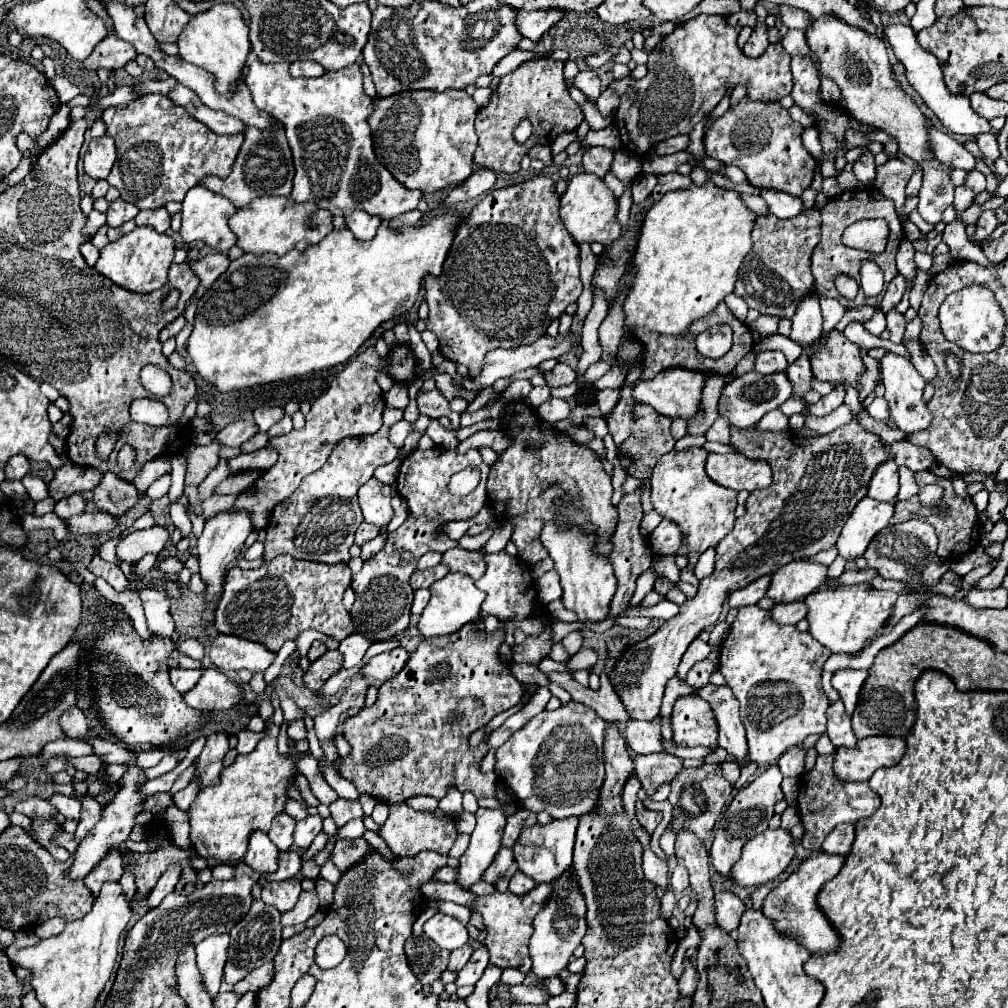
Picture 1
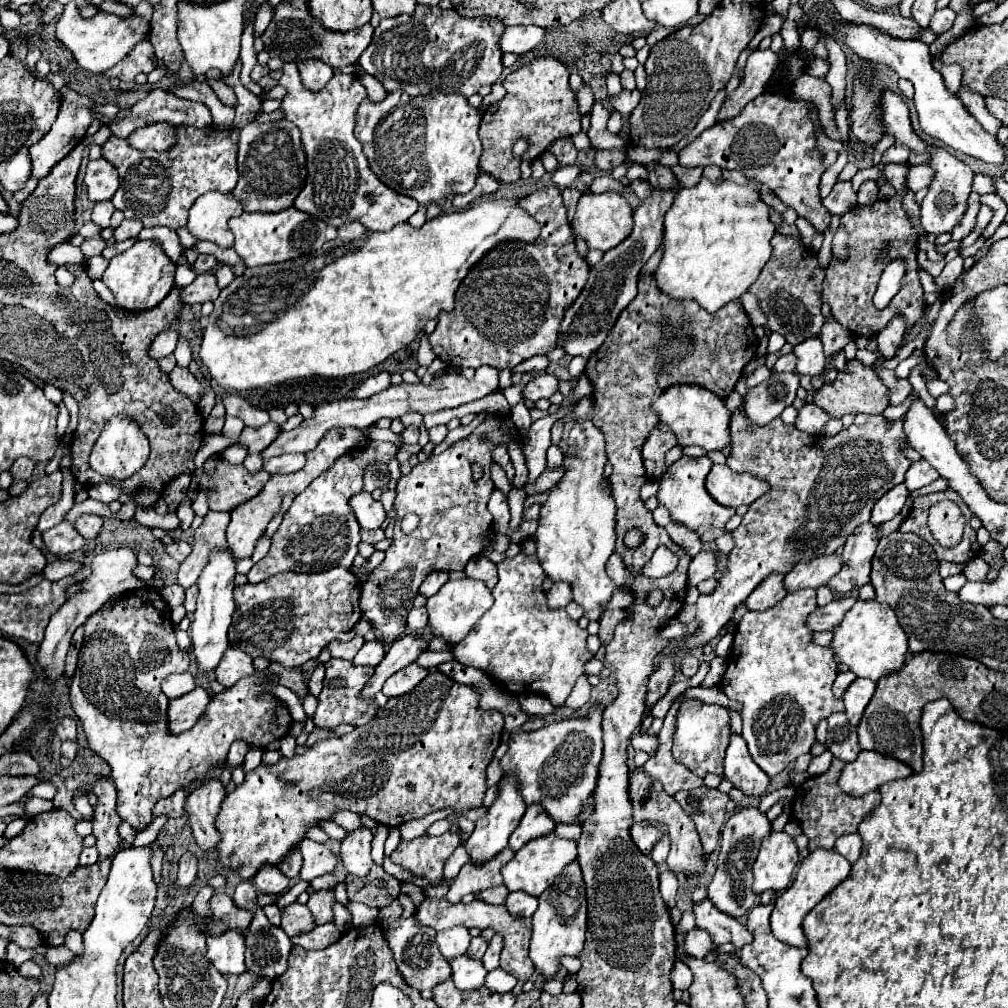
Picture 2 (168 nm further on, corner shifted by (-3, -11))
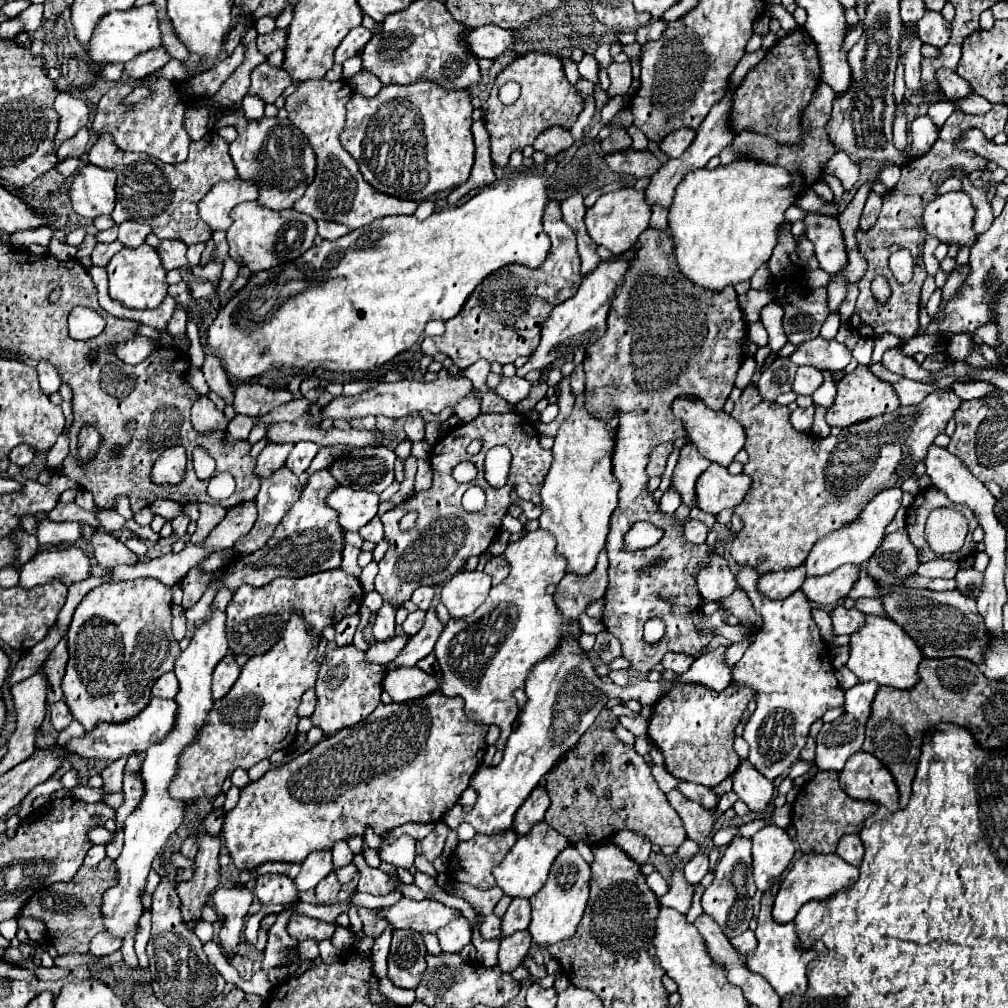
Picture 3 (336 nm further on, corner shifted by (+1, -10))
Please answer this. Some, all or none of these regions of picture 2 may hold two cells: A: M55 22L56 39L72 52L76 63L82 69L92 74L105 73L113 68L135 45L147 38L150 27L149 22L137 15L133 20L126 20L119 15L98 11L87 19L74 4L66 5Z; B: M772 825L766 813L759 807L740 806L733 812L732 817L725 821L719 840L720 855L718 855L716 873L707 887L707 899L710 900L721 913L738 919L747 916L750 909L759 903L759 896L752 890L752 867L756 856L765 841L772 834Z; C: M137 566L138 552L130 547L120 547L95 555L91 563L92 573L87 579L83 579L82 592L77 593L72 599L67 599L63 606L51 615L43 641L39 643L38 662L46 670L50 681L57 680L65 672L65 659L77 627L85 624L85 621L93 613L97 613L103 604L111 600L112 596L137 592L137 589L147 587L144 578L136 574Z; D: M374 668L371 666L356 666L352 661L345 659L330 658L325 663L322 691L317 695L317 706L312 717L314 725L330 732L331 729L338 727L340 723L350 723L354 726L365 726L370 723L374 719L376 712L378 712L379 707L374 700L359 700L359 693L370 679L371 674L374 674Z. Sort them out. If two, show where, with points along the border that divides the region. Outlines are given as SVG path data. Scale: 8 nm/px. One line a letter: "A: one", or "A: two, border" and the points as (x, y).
A: one
B: one
C: one
D: one

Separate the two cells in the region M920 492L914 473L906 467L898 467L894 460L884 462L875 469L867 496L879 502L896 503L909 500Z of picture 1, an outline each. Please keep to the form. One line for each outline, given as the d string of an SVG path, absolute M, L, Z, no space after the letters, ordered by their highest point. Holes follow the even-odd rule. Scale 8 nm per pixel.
M894 460L884 462L875 469L868 487L867 496L879 502L896 503L900 489L900 473Z
M898 467L900 473L900 489L896 501L909 500L920 492L920 486L915 483L914 473L906 467Z

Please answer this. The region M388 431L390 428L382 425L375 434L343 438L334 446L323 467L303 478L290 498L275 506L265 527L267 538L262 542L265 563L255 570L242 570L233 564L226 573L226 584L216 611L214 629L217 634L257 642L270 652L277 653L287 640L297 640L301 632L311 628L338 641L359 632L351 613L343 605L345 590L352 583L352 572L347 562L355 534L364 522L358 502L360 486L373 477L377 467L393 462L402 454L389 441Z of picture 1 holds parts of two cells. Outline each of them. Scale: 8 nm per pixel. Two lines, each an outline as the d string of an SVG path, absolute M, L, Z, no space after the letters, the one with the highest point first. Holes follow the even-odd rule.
M382 425L375 434L343 438L323 467L303 478L290 498L275 506L265 527L267 538L262 542L265 562L282 555L329 565L348 562L355 534L364 522L358 490L373 477L377 467L393 462L402 454L389 441L388 431L390 428Z
M282 555L261 565L260 568L242 570L236 564L228 569L225 587L217 605L214 629L217 634L225 634L257 642L270 652L278 650L290 640L297 640L304 630L313 629L342 641L347 636L359 632L352 621L351 613L344 608L343 595L352 583L352 572L347 563L323 564L309 560L299 560L290 555Z

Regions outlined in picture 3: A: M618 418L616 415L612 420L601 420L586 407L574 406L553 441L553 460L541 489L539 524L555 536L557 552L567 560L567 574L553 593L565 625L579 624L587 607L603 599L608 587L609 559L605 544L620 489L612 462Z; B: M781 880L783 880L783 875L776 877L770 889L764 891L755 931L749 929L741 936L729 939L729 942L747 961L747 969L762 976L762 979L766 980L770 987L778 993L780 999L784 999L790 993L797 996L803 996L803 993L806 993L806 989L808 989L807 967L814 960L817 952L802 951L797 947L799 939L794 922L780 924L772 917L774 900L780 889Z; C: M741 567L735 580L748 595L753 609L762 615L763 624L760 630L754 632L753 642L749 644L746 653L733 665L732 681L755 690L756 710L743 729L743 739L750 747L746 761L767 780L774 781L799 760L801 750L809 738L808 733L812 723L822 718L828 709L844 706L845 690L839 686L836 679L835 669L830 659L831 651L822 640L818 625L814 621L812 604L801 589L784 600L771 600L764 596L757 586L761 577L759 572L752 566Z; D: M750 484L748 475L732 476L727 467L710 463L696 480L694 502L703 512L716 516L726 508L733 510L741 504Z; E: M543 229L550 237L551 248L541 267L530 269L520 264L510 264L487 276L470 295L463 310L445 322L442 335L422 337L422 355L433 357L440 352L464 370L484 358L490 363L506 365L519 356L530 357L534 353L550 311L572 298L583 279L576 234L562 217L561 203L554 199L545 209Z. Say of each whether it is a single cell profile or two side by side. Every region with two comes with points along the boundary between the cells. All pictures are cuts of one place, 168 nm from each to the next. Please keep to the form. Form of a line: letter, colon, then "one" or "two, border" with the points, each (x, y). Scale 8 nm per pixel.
A: two, border (604, 546), (599, 551), (595, 565), (590, 571), (585, 574), (567, 572)
B: two, border (755, 931), (756, 946), (746, 959)
C: one
D: one
E: one

